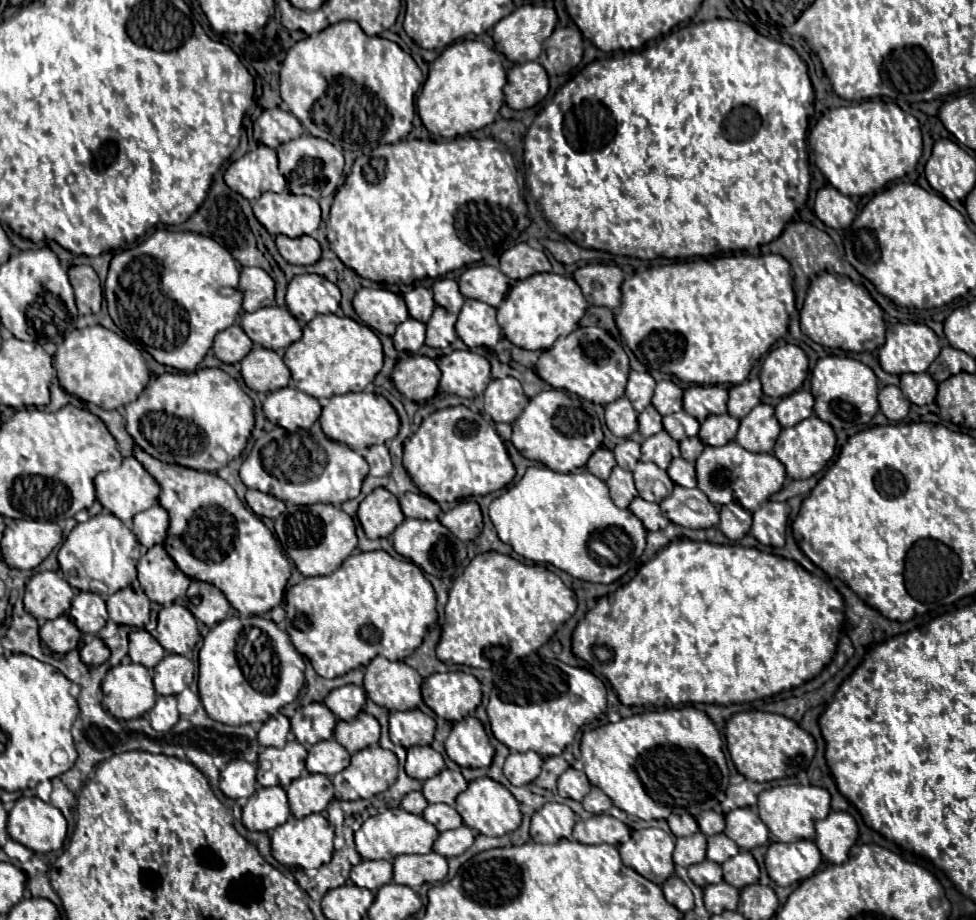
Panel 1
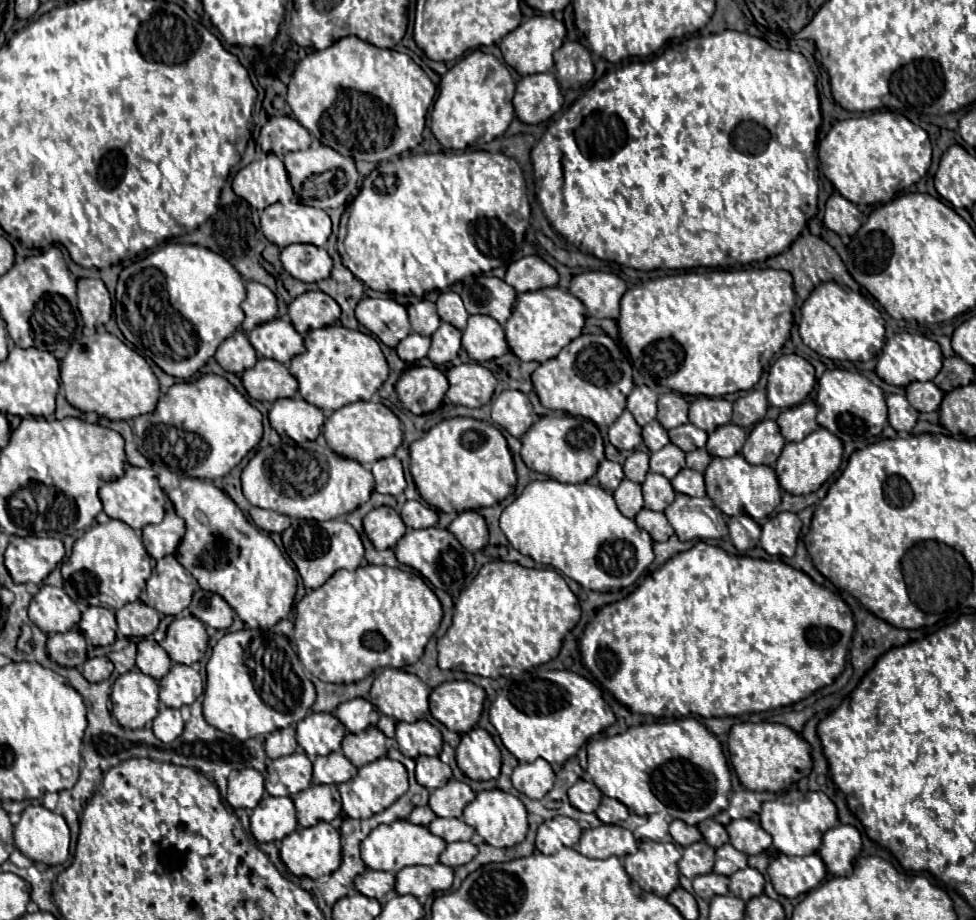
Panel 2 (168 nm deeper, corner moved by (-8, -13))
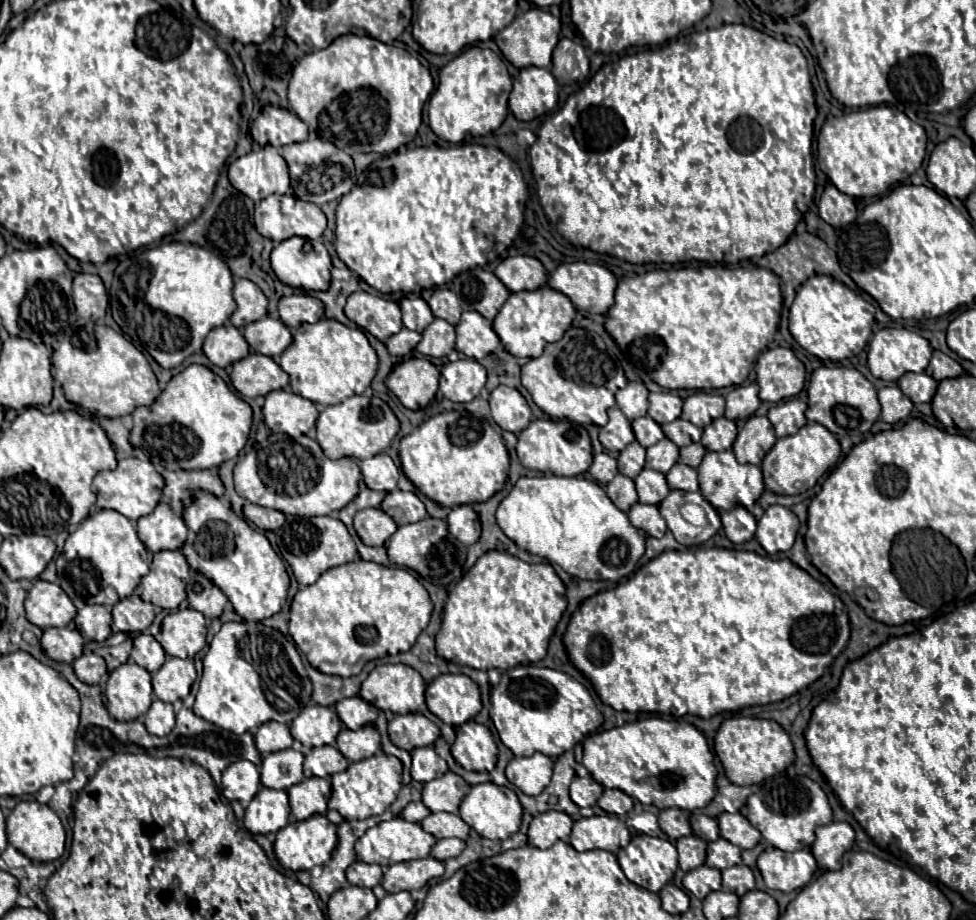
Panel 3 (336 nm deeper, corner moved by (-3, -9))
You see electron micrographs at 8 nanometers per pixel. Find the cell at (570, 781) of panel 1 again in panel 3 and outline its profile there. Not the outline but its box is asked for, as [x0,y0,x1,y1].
[569,777,603,807]

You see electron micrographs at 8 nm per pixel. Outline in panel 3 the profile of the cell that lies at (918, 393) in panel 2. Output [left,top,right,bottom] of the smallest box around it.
[897,373,937,403]

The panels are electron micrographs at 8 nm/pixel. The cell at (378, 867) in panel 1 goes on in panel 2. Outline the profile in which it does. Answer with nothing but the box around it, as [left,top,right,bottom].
[354,869,396,899]

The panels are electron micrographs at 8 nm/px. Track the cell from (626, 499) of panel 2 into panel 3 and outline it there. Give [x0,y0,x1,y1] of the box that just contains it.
[605,475,637,511]

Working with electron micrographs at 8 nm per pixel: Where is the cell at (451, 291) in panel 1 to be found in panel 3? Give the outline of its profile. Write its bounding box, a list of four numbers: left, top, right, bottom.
[429,289,463,325]

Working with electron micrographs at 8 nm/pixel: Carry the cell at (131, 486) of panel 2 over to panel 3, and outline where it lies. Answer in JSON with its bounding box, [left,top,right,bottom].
[93,457,163,521]

